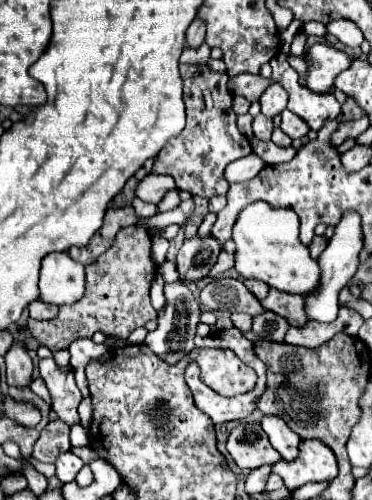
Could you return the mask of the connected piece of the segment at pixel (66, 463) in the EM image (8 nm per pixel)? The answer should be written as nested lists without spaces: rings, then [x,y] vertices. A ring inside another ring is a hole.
[[[64,452],[64,454],[58,456],[58,460],[56,460],[54,466],[56,466],[56,476],[58,476],[58,480],[60,480],[62,484],[66,484],[66,482],[72,482],[72,480],[76,478],[76,474],[78,474],[78,470],[84,466],[84,462],[82,462],[76,454]]]

